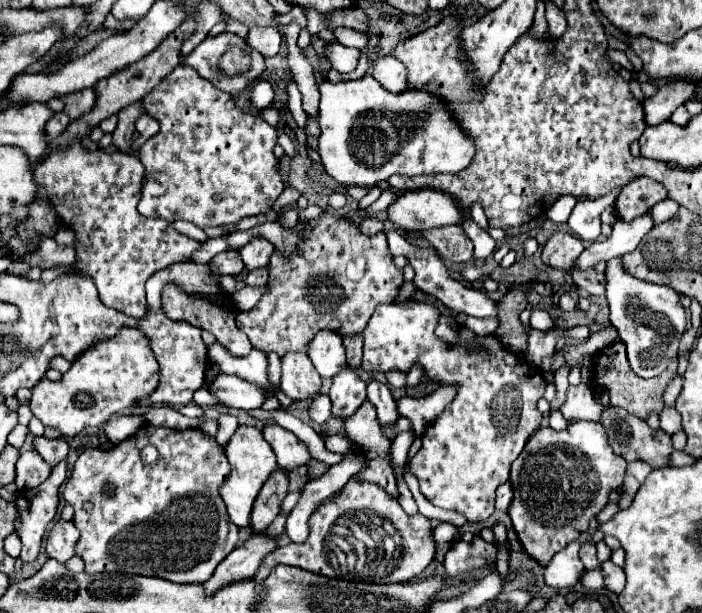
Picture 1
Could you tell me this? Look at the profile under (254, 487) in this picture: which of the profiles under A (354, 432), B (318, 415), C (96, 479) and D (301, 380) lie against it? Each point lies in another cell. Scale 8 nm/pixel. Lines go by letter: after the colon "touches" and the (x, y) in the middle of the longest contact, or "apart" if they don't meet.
A: apart
B: apart
C: touches (221, 485)
D: apart

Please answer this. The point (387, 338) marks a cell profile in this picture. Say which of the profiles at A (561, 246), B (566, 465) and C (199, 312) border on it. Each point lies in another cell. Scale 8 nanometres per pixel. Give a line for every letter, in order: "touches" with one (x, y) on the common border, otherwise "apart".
A: apart
B: touches (521, 451)
C: apart

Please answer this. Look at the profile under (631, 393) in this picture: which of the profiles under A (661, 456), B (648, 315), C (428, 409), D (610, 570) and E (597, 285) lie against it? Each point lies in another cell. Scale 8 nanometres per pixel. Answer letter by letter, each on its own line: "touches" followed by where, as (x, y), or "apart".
A: touches (627, 412)
B: touches (631, 367)
C: apart
D: apart
E: apart

